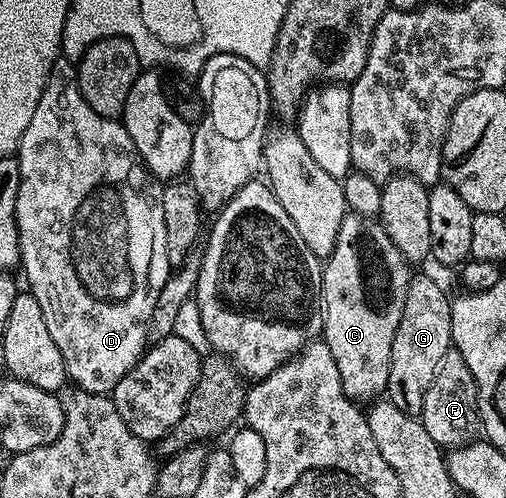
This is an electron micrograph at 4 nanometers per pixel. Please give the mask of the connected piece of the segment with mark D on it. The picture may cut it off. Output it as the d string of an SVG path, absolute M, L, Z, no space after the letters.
M60 59L51 69L49 79L45 83L45 91L41 95L41 103L37 103L37 111L33 111L33 120L25 127L25 135L21 139L18 151L19 186L17 187L17 231L19 232L19 260L21 270L27 276L26 288L41 303L41 315L45 315L45 323L49 326L49 335L53 343L57 343L57 351L61 351L61 359L65 359L68 378L78 388L90 393L104 395L114 394L117 383L133 371L135 364L141 360L149 345L149 326L153 307L165 287L173 266L169 263L165 251L165 207L161 207L163 185L147 170L141 159L133 139L129 139L129 131L118 120L102 117L85 103L79 90L77 69L72 62Z

